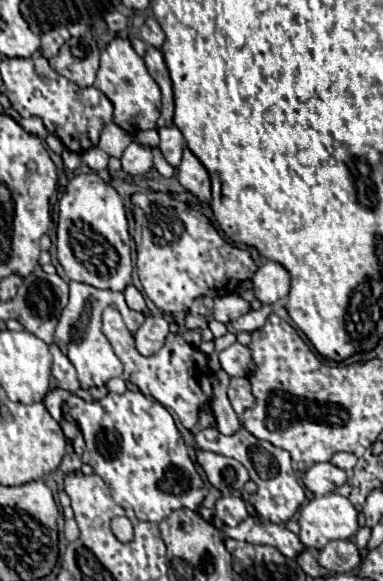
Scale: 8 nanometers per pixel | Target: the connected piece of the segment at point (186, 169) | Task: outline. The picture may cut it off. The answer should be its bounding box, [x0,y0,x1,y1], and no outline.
[178,149,210,201]

